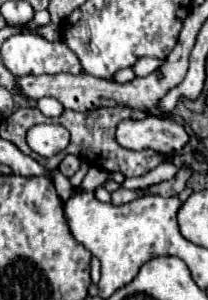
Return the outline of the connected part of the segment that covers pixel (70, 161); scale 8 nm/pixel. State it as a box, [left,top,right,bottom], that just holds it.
[58,156,80,178]

